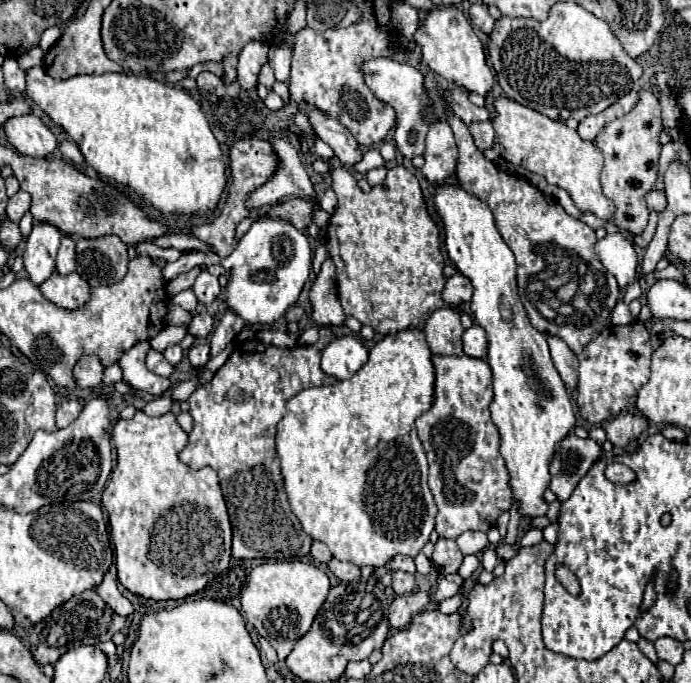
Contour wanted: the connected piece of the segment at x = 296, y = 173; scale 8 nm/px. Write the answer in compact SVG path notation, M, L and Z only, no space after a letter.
M271 137L269 141L277 155L277 169L261 187L253 189L247 195L245 205L249 211L263 209L263 205L273 205L275 201L281 201L285 195L315 195L313 183L295 147L281 137Z

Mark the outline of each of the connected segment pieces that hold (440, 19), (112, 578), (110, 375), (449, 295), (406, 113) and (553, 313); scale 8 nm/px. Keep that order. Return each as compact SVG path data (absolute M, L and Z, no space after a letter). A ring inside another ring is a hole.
M433 7L431 11L423 13L419 27L415 31L415 43L421 47L423 63L431 71L435 71L437 75L445 77L449 83L455 83L467 91L475 91L483 97L489 93L493 85L493 75L485 63L483 43L477 39L463 11L455 7Z
M113 567L105 573L101 585L97 587L97 593L103 597L103 601L105 601L117 615L127 617L127 615L133 613L133 605L129 603L129 599L125 599L125 597L121 595L121 591L119 591L119 587L117 587L117 573L115 573Z
M117 363L107 367L103 375L103 384L107 386L111 383L122 381L123 372Z
M455 273L453 277L447 279L443 289L443 301L449 303L453 309L465 307L471 301L471 295L473 295L473 287L465 275Z
M383 57L361 63L361 73L363 73L365 85L373 91L373 95L379 101L391 105L399 113L399 126L395 130L397 149L409 159L413 159L415 155L423 155L425 135L427 135L427 127L431 123L431 119L425 119L425 115L423 115L423 113L427 113L427 107L429 107L429 99L423 89L423 75L415 67L409 67L405 63L397 63L391 59L383 59ZM411 133L417 135L413 143L409 143Z
M445 103L445 113L447 113L447 123L451 125L451 129L455 133L455 141L459 147L457 177L461 179L461 183L465 183L465 187L469 187L469 191L473 191L473 195L477 195L479 199L485 199L485 203L493 211L497 231L501 233L507 247L515 253L519 297L521 297L521 303L527 311L531 325L541 333L561 337L573 353L581 353L583 347L589 341L593 341L605 327L611 327L611 311L619 299L617 281L613 279L613 275L609 275L605 271L605 267L601 267L601 261L595 257L595 251L593 251L593 247L597 243L595 231L591 227L587 227L585 223L581 223L579 219L571 217L559 205L559 201L555 197L545 195L543 191L533 187L529 181L515 177L515 175L499 169L493 161L485 159L481 155L481 151L473 145L473 137L469 135L467 125L451 113L447 103Z

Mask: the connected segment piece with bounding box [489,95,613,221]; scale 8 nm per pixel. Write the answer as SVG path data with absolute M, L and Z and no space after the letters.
M505 95L491 101L491 123L495 129L493 149L507 163L521 165L531 173L543 175L549 183L565 189L573 203L581 211L589 211L603 221L609 221L613 215L613 205L601 193L599 173L603 167L601 153L593 147L593 141L583 141L577 131L569 129L563 121L551 121L549 117L513 101Z

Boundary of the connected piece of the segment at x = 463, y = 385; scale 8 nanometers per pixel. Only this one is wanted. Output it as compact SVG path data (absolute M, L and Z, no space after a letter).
M433 355L435 367L435 395L433 405L421 417L417 417L417 433L423 443L429 461L429 489L435 495L437 517L435 531L439 537L457 539L461 533L479 529L489 531L499 513L511 507L513 491L509 487L509 469L505 467L505 459L499 451L499 435L497 427L493 427L489 419L489 405L493 401L493 373L487 361L473 357L447 357Z

